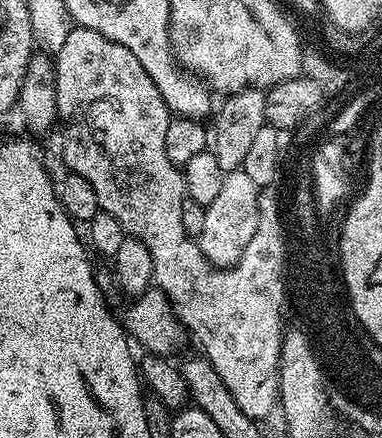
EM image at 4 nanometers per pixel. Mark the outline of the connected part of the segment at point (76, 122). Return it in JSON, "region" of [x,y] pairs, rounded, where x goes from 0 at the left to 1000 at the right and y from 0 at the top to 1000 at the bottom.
{"region":[[[194,59],[175,75],[175,94],[165,94],[165,103],[154,103],[154,112],[144,121],[139,183],[144,185],[144,212],[149,215],[149,269],[154,292],[160,290],[160,354],[170,361],[173,372],[168,379],[178,388],[207,395],[207,404],[220,404],[223,411],[238,413],[238,432],[249,432],[249,450],[259,459],[264,479],[291,486],[291,495],[301,495],[301,505],[312,505],[312,514],[327,518],[327,532],[335,543],[361,546],[374,559],[385,559],[385,578],[395,578],[395,596],[401,598],[401,646],[408,662],[424,664],[437,676],[455,715],[463,717],[463,726],[474,733],[476,749],[492,763],[497,756],[516,772],[516,783],[526,790],[518,795],[545,815],[552,833],[563,833],[563,852],[573,852],[573,861],[584,861],[584,879],[594,879],[594,888],[605,888],[605,906],[615,906],[615,925],[626,925],[626,934],[636,934],[636,943],[647,943],[647,952],[691,961],[712,938],[723,941],[730,929],[736,868],[741,863],[741,767],[751,753],[751,728],[733,715],[736,527],[723,516],[715,470],[691,450],[675,459],[678,514],[668,523],[668,541],[657,541],[657,553],[636,568],[626,596],[610,603],[607,610],[560,610],[526,575],[524,553],[479,523],[479,459],[490,450],[484,441],[484,402],[476,384],[448,377],[448,368],[437,358],[435,338],[437,285],[448,269],[448,256],[440,240],[427,231],[427,212],[416,212],[416,203],[406,203],[406,185],[395,185],[385,158],[374,158],[374,148],[364,148],[353,121],[343,121],[343,112],[322,112],[322,103],[301,103],[301,94],[280,94],[280,84],[270,84],[270,75],[249,75],[249,66]]]}

